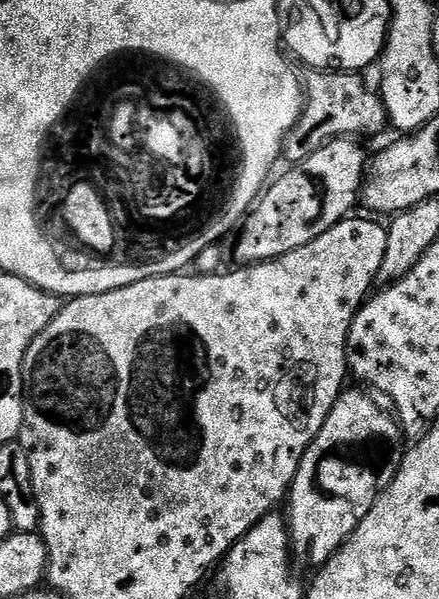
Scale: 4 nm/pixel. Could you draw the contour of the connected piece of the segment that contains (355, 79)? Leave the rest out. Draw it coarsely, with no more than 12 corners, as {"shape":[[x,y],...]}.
{"shape":[[314,69],[286,134],[293,165],[333,139],[387,130],[361,74]]}

